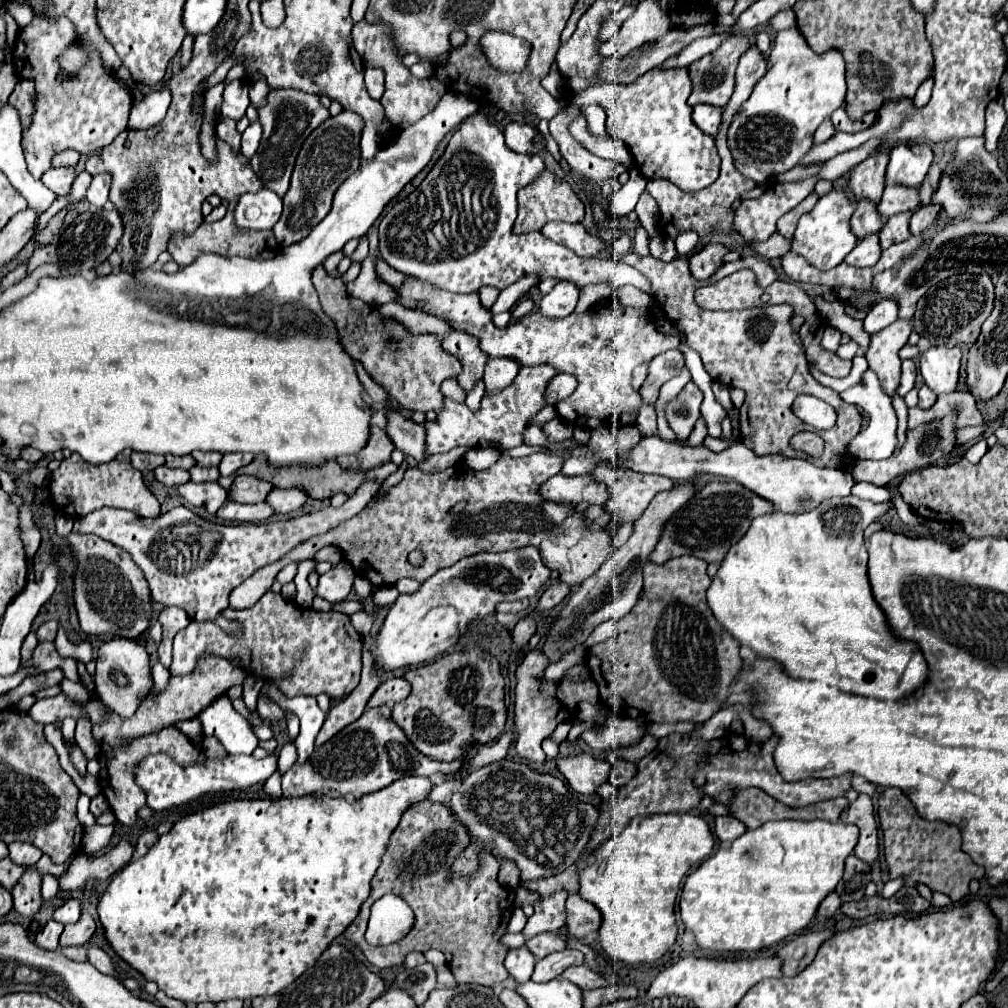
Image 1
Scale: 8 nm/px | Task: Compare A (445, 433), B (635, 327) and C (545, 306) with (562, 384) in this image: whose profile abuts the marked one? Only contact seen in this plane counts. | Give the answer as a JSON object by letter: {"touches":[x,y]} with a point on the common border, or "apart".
{"A":{"touches":[547,386]},"B":{"touches":[576,386]},"C":"apart"}

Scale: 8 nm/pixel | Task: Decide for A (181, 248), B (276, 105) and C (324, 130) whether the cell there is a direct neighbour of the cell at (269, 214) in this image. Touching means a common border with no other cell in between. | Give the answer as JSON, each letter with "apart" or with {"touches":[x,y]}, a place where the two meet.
{"A":{"touches":[244,228]},"B":{"touches":[273,192]},"C":{"touches":[280,214]}}

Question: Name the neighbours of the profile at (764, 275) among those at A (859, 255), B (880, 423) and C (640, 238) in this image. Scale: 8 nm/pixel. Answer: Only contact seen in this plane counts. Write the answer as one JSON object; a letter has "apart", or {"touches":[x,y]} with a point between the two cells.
{"A":"apart","B":{"touches":[849,403]},"C":{"touches":[639,254]}}

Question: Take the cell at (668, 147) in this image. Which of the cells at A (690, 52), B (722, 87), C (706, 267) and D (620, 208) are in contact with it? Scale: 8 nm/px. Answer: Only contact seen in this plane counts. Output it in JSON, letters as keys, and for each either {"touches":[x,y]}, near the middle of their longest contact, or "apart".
{"A":{"touches":[671,67]},"B":{"touches":[691,88]},"C":"apart","D":{"touches":[641,172]}}

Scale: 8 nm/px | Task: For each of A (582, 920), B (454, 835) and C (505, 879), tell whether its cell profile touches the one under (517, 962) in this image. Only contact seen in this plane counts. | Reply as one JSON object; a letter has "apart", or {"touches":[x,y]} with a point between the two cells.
{"A":"apart","B":{"touches":[505,965]},"C":"apart"}

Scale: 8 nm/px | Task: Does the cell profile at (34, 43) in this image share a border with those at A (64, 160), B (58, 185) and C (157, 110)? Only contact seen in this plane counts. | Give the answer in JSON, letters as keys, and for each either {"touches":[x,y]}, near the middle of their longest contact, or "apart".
{"A":{"touches":[61,151]},"B":{"touches":[44,172]},"C":{"touches":[129,114]}}

